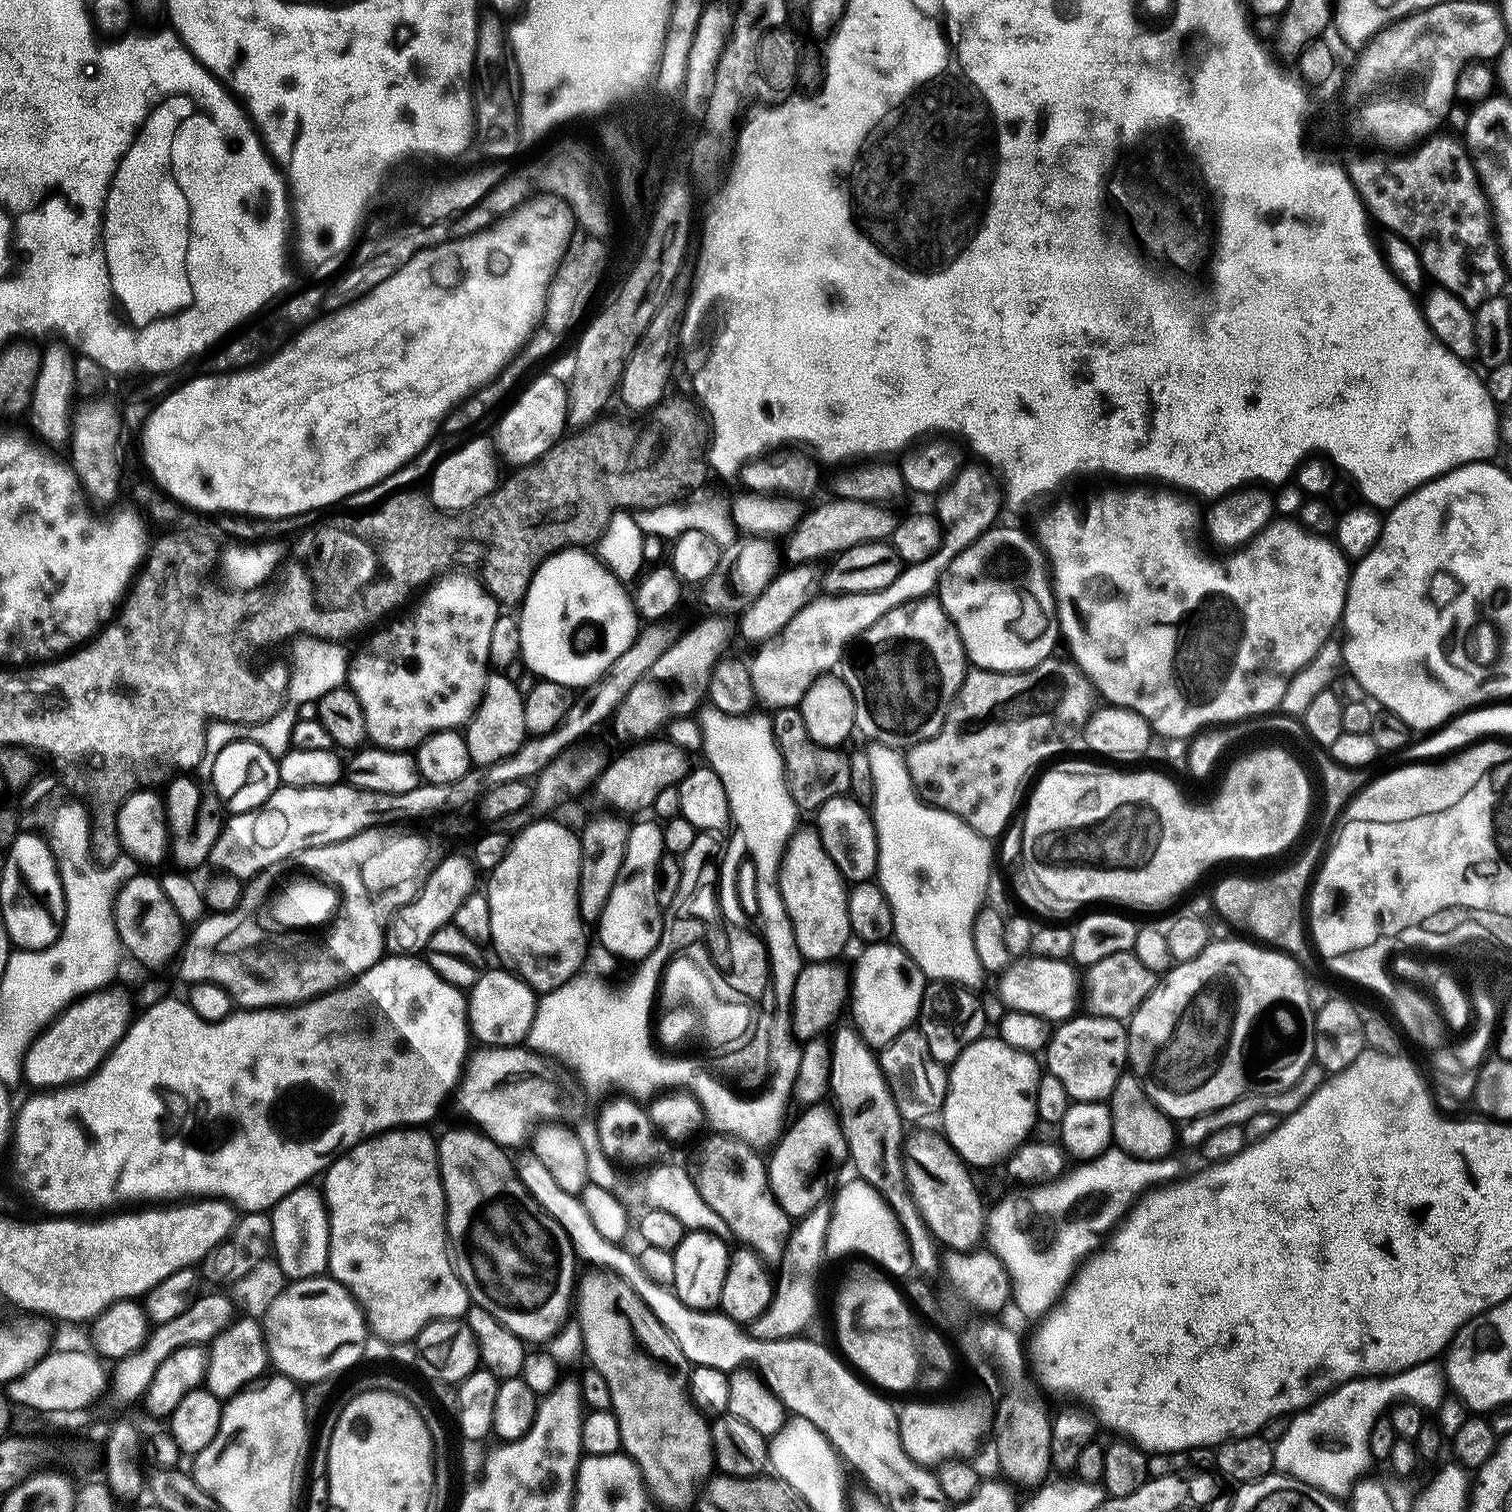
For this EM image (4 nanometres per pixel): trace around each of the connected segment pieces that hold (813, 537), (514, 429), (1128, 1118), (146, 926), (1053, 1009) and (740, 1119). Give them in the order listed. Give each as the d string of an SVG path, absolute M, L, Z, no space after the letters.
M828 500L813 512L805 511L798 526L787 537L789 565L817 562L823 556L835 557L859 544L874 544L887 541L896 529L897 517L888 516L887 507L867 500Z
M540 376L528 385L523 385L524 393L504 412L504 417L496 424L494 447L499 459L511 466L533 464L542 454L554 447L557 440L565 435L568 423L568 390L552 376Z
M1125 1074L1118 1078L1112 1095L1107 1101L1108 1109L1112 1115L1112 1139L1115 1147L1120 1148L1126 1154L1137 1156L1139 1160L1163 1160L1169 1155L1172 1147L1178 1144L1178 1128L1172 1117L1166 1115L1156 1103L1146 1094L1146 1090L1140 1084L1138 1077Z
M155 875L131 876L120 887L116 896L116 909L112 913L116 919L116 929L123 951L136 958L145 969L160 968L163 964L170 963L179 954L180 947L183 944L185 947L186 925L178 918L178 910L170 906L170 898L166 898L164 887Z
M1034 955L1013 959L999 977L1000 1000L1005 1004L1003 1007L1014 1012L1038 1014L1049 1022L1069 1019L1077 1011L1075 970L1068 960L1051 960Z
M773 1040L768 1044L768 1066L769 1066L769 1079L768 1085L759 1094L750 1096L738 1095L732 1088L720 1086L720 1096L712 1096L712 1100L704 1100L704 1096L695 1096L699 1102L707 1125L717 1133L737 1134L741 1140L758 1146L760 1142L771 1143L775 1141L782 1130L782 1116L786 1108L787 1102L791 1101L793 1084L796 1080L796 1075L800 1069L802 1049L798 1044L792 1042L779 1042Z

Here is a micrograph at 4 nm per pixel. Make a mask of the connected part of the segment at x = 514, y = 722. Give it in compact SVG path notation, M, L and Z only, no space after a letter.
M489 675L488 684L484 687L484 697L476 707L476 713L468 721L462 735L470 750L473 765L489 766L512 756L528 736L526 714L524 713L524 692L516 689L516 684L508 676Z

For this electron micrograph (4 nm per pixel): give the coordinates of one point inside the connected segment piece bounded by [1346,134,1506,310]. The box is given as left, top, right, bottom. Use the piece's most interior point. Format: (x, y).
(1434, 199)

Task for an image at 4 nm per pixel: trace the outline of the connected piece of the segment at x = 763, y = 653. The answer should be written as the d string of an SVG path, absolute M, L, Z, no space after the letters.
M979 463L961 467L952 483L939 493L934 509L941 525L946 526L940 537L938 550L917 564L901 567L898 578L882 590L873 592L846 592L843 594L824 594L813 598L806 607L798 610L790 622L778 633L759 645L756 657L748 664L752 679L752 689L759 703L769 704L769 709L790 708L799 705L801 698L819 676L831 673L840 660L844 647L852 639L863 637L864 631L878 618L882 618L899 604L909 604L912 600L931 597L937 591L940 575L950 566L950 562L966 546L997 523L1002 504L1002 488L997 477L987 467Z

